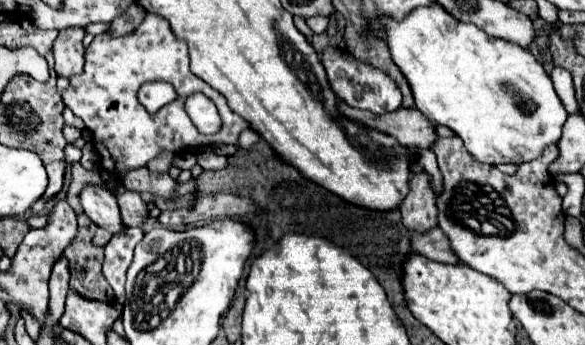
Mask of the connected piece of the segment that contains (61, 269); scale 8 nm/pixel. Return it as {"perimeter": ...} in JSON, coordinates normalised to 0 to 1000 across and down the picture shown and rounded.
{"perimeter":[[[103,745],[99,762],[89,780],[89,803],[85,803],[85,919],[89,930],[99,930],[106,901],[109,901],[109,867],[113,867],[113,843],[116,843],[116,809],[120,809],[120,786],[116,786],[116,751]]]}

